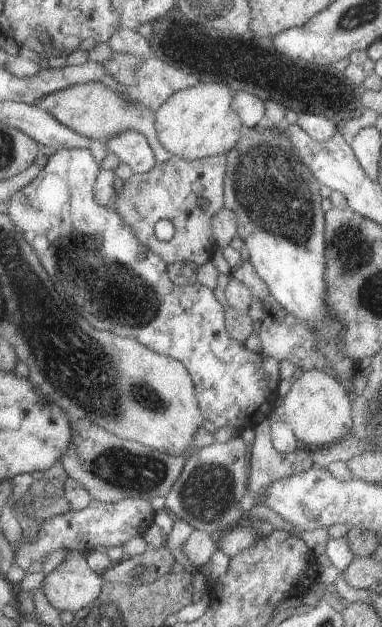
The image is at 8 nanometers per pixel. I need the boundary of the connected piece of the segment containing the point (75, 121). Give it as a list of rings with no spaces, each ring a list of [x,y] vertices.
[[[102,81],[74,85],[68,89],[42,97],[35,104],[38,107],[42,107],[42,109],[46,109],[52,116],[57,117],[58,121],[77,131],[80,135],[85,135],[100,142],[107,143],[110,139],[114,139],[116,135],[120,135],[120,133],[124,133],[128,129],[138,131],[138,133],[142,133],[144,137],[148,138],[150,145],[155,149],[158,163],[166,163],[168,159],[172,159],[172,153],[158,139],[153,110],[138,99],[128,99],[128,97],[123,97],[120,93],[112,91]]]

